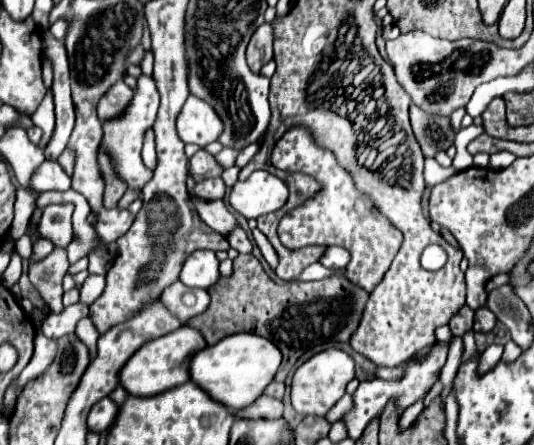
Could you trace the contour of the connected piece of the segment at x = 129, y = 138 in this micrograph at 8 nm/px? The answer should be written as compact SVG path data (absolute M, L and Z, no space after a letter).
M140 74L138 84L134 88L134 96L132 96L130 104L124 108L124 114L102 122L104 136L102 136L100 148L106 150L106 154L110 156L116 178L120 178L126 184L126 188L134 190L134 192L140 192L144 188L144 184L148 184L148 180L152 178L152 170L146 168L140 158L140 150L142 150L144 132L146 132L146 128L150 128L154 124L156 110L158 110L158 88L154 82L156 80L152 76Z

